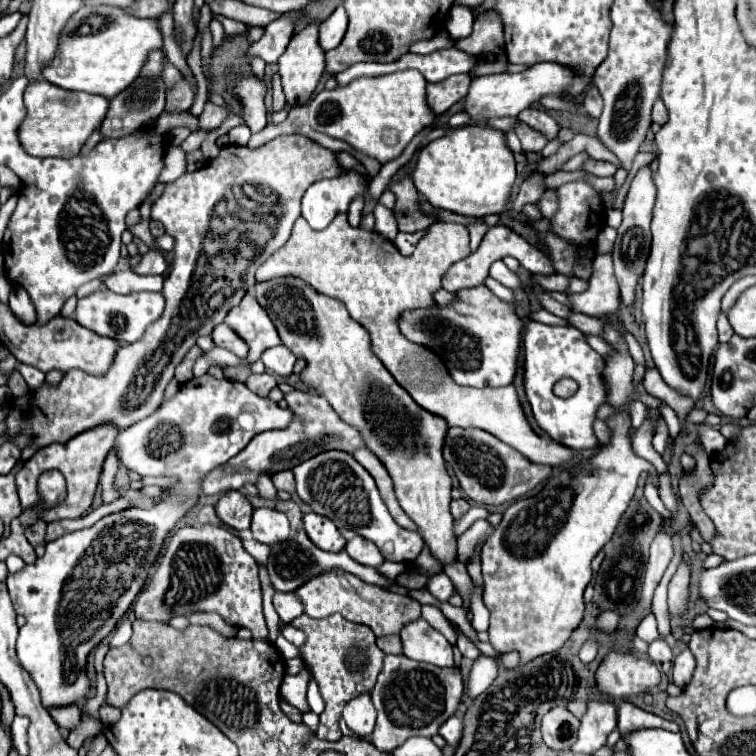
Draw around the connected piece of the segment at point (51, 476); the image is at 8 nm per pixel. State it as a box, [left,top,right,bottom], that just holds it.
[38,472,66,506]

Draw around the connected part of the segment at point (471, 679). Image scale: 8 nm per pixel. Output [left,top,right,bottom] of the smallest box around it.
[466,654,498,700]

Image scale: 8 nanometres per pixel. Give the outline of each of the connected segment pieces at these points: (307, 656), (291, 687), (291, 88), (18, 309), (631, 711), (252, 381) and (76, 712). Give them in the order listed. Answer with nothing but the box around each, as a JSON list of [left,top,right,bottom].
[[292,614,384,740],[282,670,310,714],[278,24,324,104],[8,286,36,322],[618,702,678,734],[246,372,276,396],[50,704,80,728]]

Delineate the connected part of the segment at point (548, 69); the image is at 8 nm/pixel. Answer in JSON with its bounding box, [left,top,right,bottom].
[464,62,570,122]

